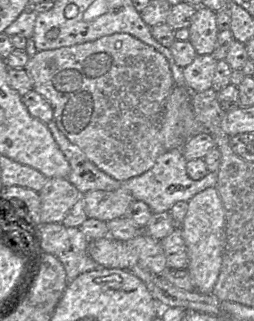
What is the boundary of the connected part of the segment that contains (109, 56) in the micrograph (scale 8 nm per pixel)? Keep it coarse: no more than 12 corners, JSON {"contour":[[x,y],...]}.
{"contour":[[130,34],[23,68],[112,178],[166,152],[168,60]]}

